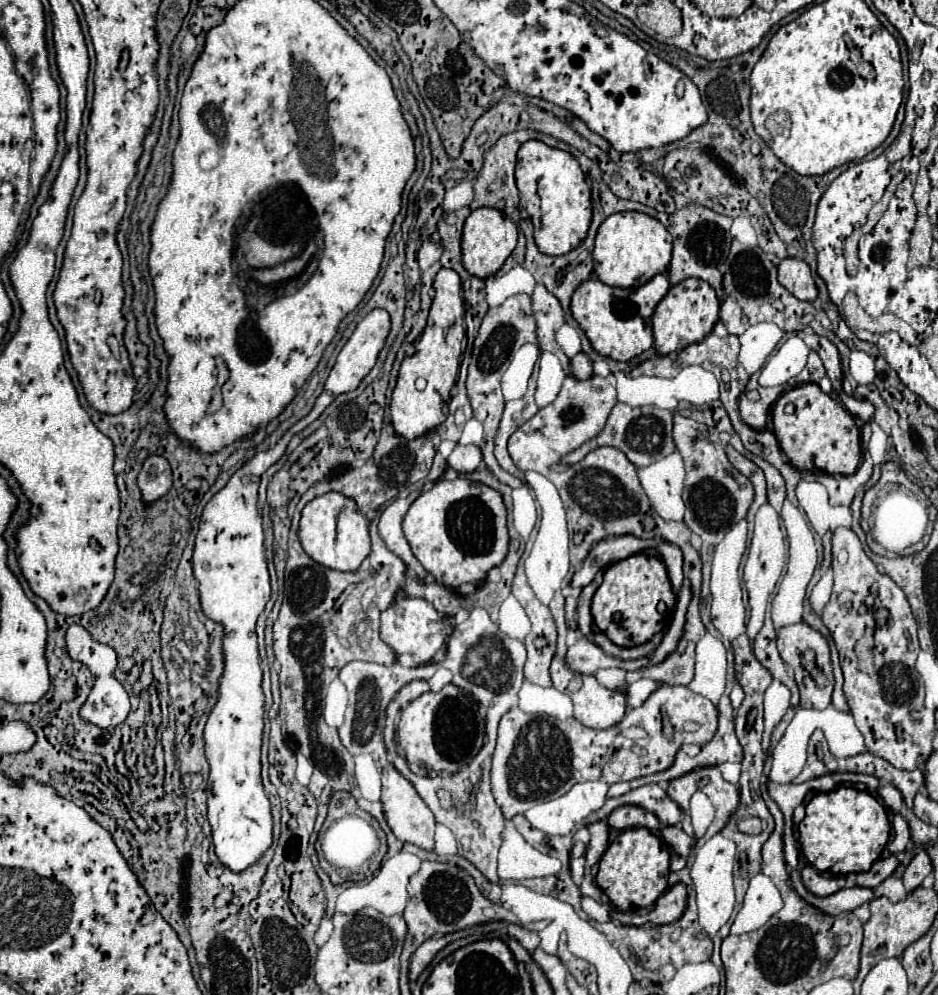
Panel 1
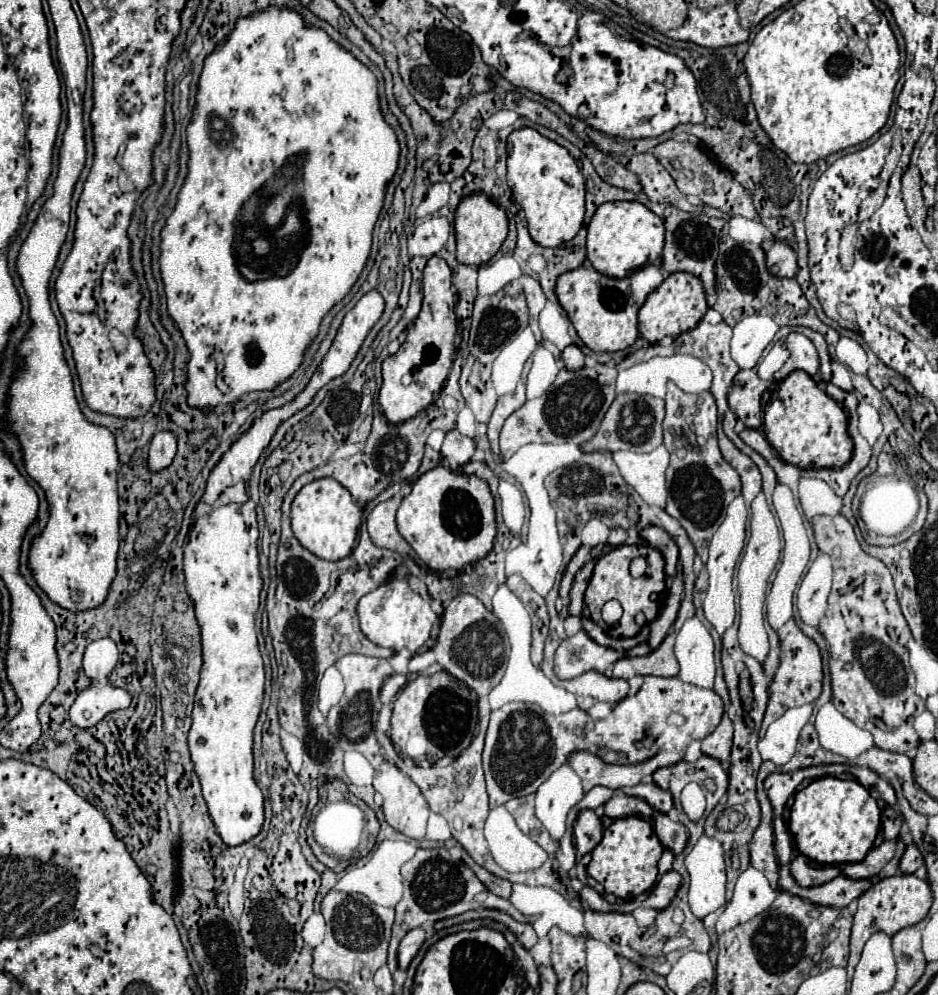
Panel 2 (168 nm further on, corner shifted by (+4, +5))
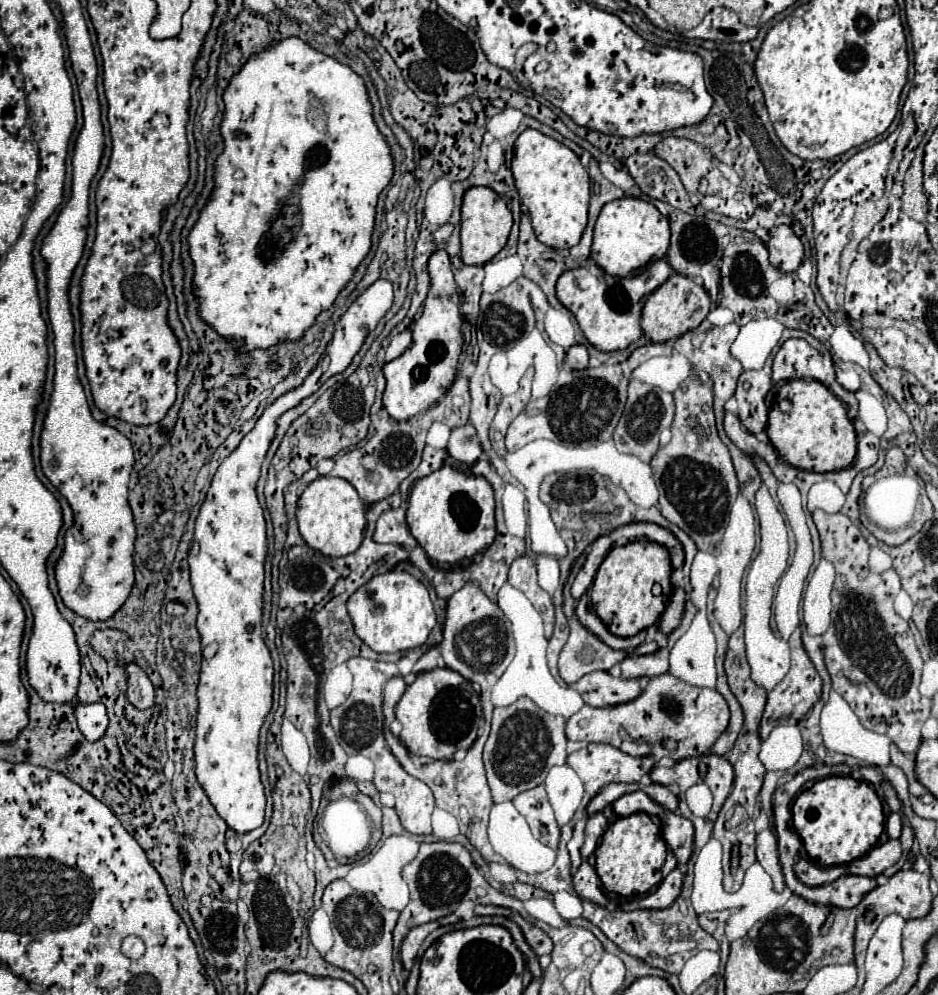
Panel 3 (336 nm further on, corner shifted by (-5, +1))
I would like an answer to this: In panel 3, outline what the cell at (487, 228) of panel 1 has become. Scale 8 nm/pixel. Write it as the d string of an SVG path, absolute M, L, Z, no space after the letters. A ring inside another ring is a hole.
M470 187L462 199L462 223L460 223L462 261L466 265L488 263L506 245L510 227L512 227L512 213L506 207L504 199L490 187Z

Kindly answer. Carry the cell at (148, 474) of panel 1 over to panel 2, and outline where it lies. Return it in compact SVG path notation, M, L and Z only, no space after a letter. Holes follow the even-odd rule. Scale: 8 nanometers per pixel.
M169 431L157 433L149 445L149 459L147 459L149 471L157 473L157 471L167 469L175 457L175 451L177 451L175 435Z

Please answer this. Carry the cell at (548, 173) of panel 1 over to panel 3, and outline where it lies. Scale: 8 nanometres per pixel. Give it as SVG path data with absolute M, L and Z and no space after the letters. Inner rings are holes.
M524 129L514 143L512 173L520 199L528 207L536 237L552 249L574 247L586 227L590 199L590 177L578 155L536 129Z

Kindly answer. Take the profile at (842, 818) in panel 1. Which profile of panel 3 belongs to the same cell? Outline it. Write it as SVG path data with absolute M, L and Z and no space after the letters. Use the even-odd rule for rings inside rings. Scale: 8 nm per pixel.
M832 775L816 781L796 797L792 805L792 825L812 861L844 865L866 855L866 851L876 845L884 831L884 813L876 791L866 781Z

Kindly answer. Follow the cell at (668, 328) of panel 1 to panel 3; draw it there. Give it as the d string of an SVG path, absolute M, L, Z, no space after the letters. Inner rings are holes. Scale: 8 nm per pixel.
M674 273L666 283L662 283L658 289L650 293L650 297L644 303L642 309L642 331L650 341L664 343L668 339L678 339L686 331L698 327L710 311L710 297L702 285L698 285L694 279Z

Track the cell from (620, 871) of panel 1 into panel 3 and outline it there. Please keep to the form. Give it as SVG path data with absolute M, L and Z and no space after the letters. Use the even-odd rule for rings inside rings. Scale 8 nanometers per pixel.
M634 813L628 817L620 817L612 825L608 825L598 849L594 851L594 857L594 867L604 889L622 897L634 897L648 893L662 881L660 869L666 859L666 843L660 827L650 819L650 815Z

